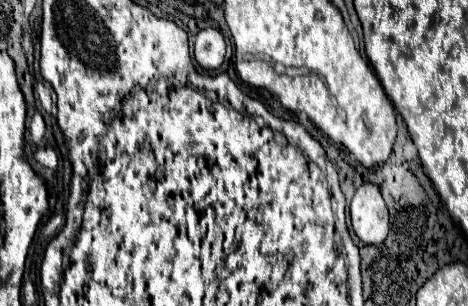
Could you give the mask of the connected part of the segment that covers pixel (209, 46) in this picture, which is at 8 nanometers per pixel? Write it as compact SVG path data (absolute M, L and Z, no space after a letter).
M218 28L200 30L194 40L194 56L204 70L220 68L226 56L226 40L222 32Z

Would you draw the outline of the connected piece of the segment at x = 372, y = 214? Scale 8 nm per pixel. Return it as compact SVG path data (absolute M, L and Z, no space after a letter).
M362 184L350 204L352 228L364 244L382 244L390 230L390 216L384 198L374 184Z

